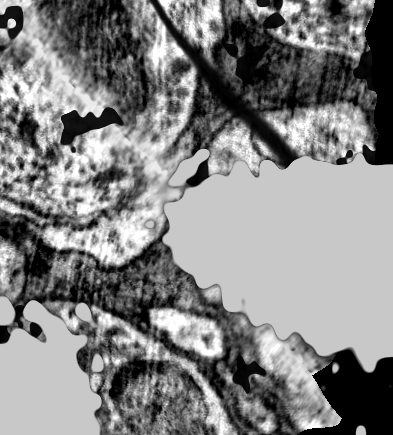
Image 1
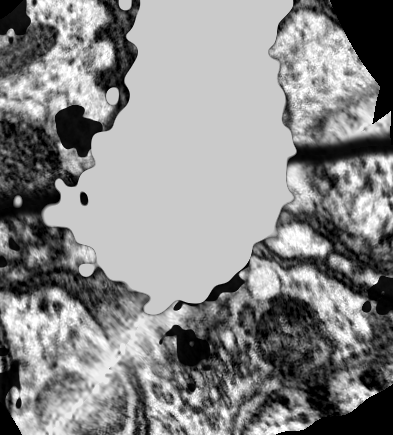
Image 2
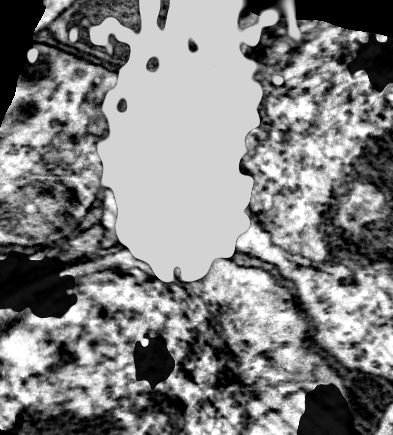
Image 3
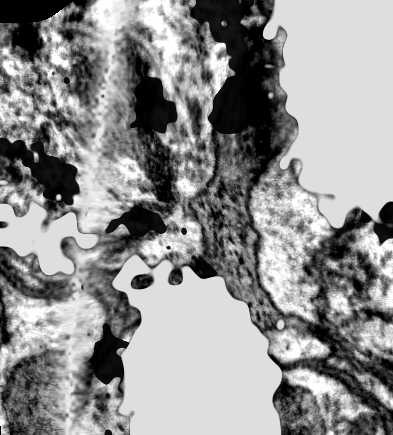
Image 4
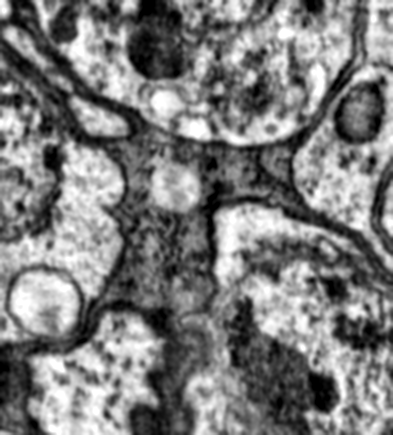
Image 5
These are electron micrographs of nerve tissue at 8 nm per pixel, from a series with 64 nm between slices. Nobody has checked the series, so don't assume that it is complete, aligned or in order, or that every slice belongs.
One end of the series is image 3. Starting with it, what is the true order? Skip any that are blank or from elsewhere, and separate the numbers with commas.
3, 1, 4, 2, 5

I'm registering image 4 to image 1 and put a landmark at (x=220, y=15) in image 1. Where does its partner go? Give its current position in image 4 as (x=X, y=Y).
(x=266, y=2)

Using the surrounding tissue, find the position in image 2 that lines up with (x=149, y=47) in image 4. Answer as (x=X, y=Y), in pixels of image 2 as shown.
(x=49, y=105)

